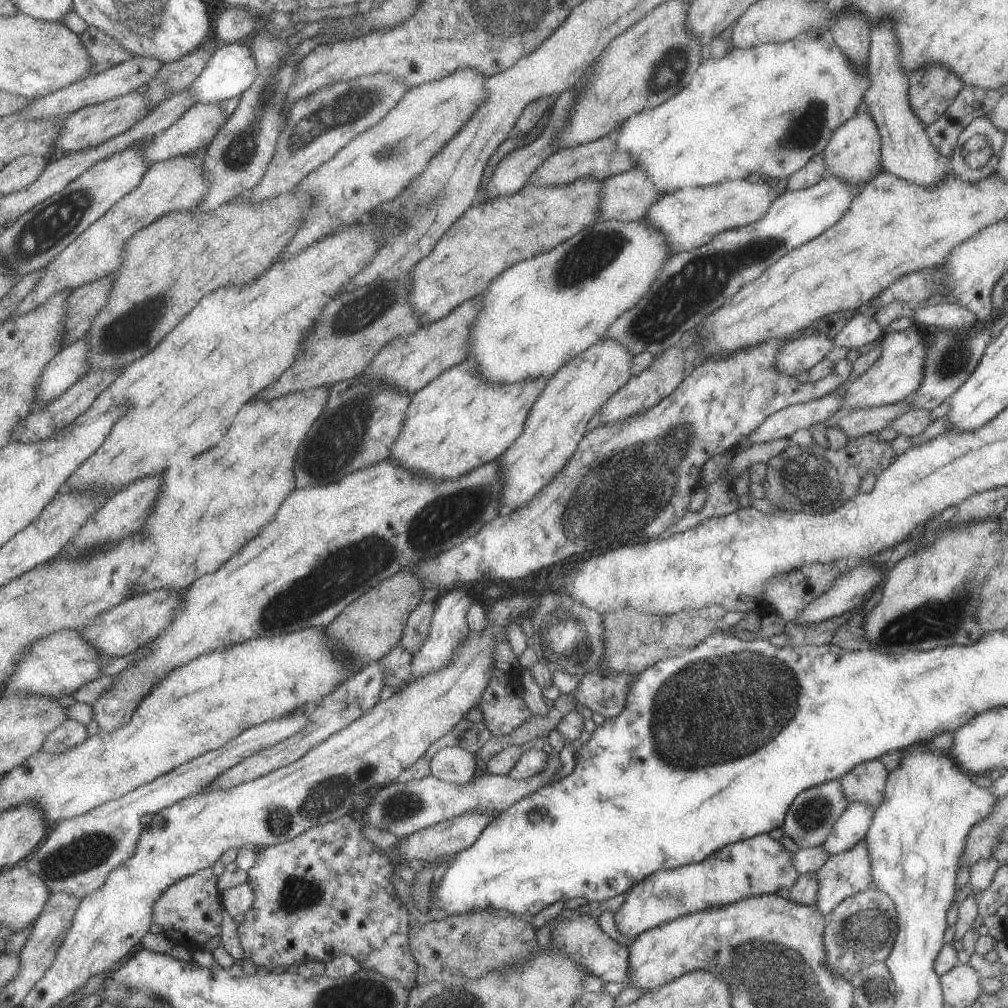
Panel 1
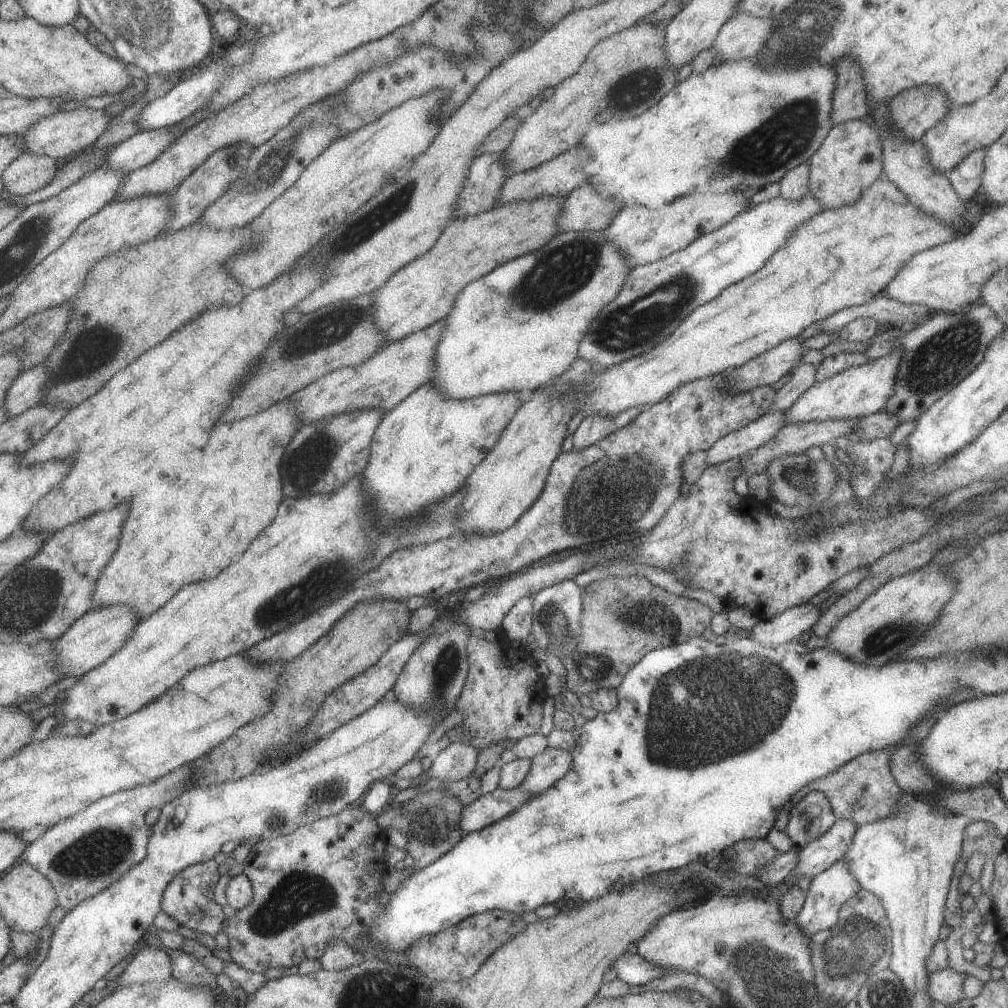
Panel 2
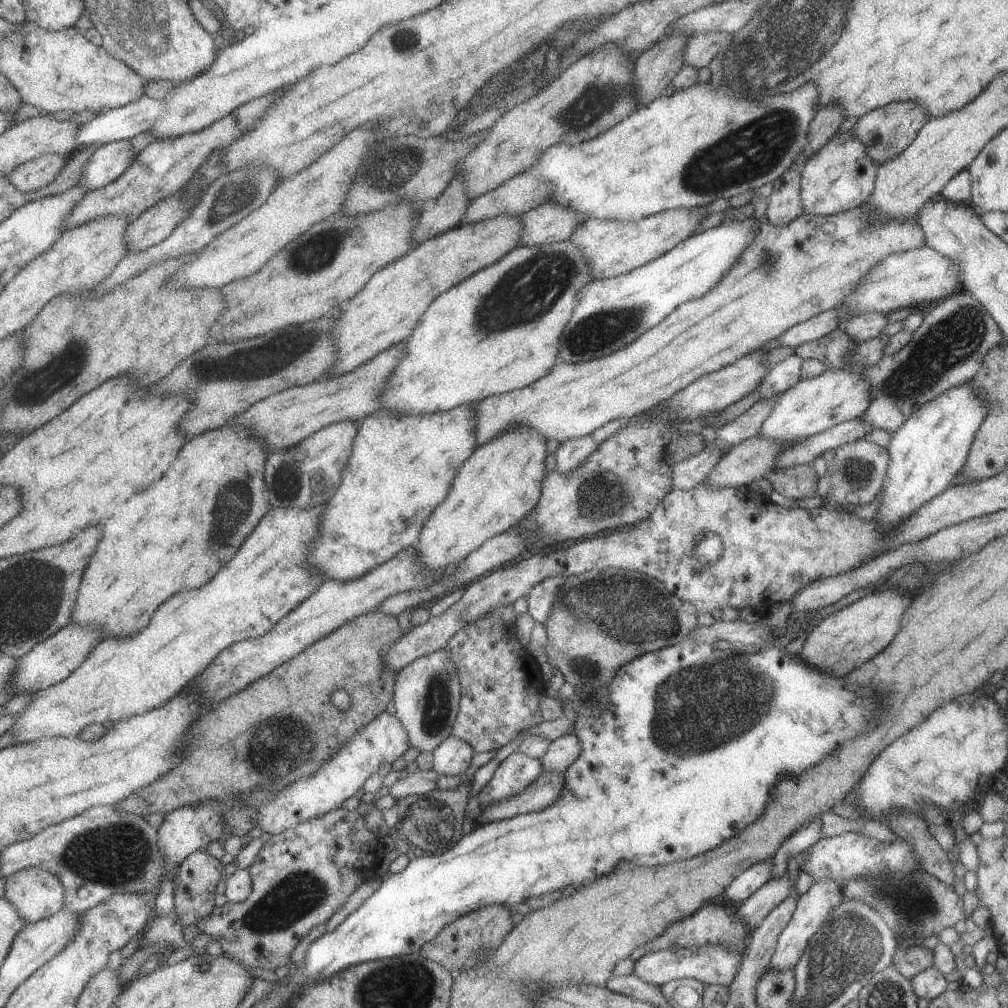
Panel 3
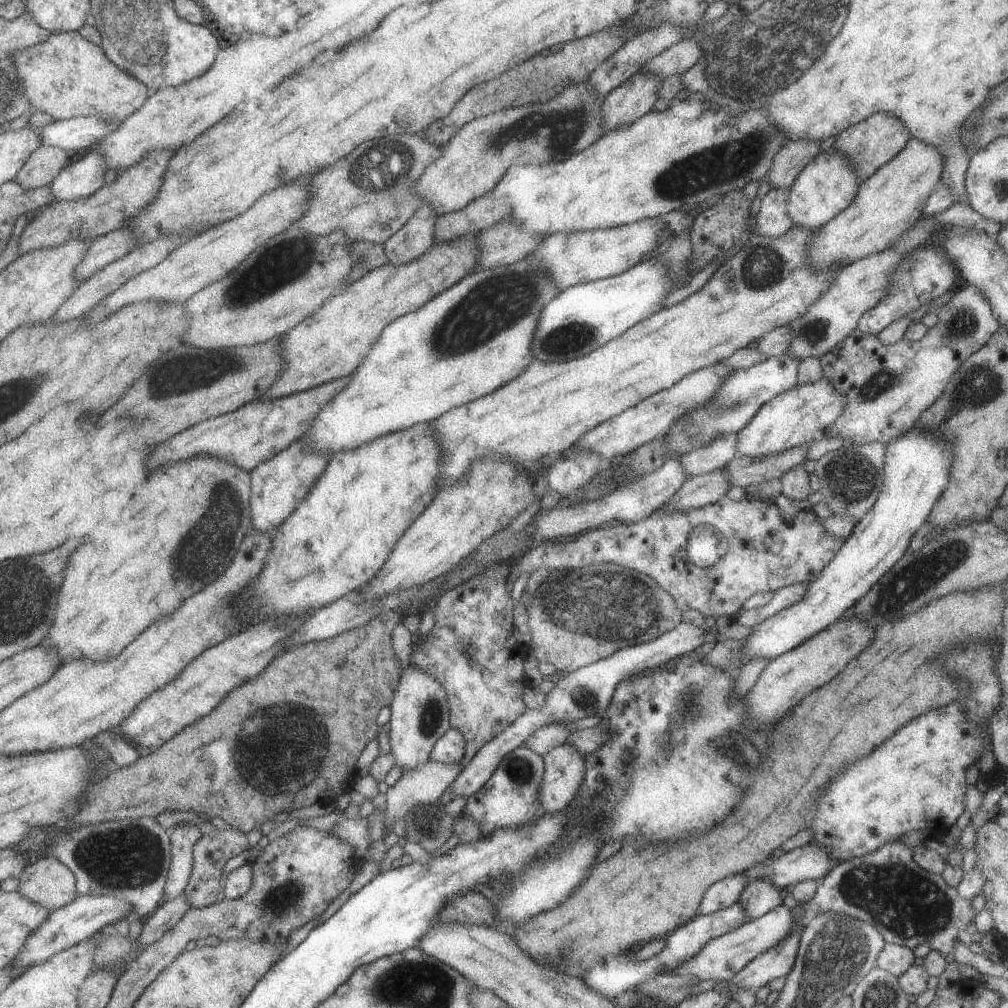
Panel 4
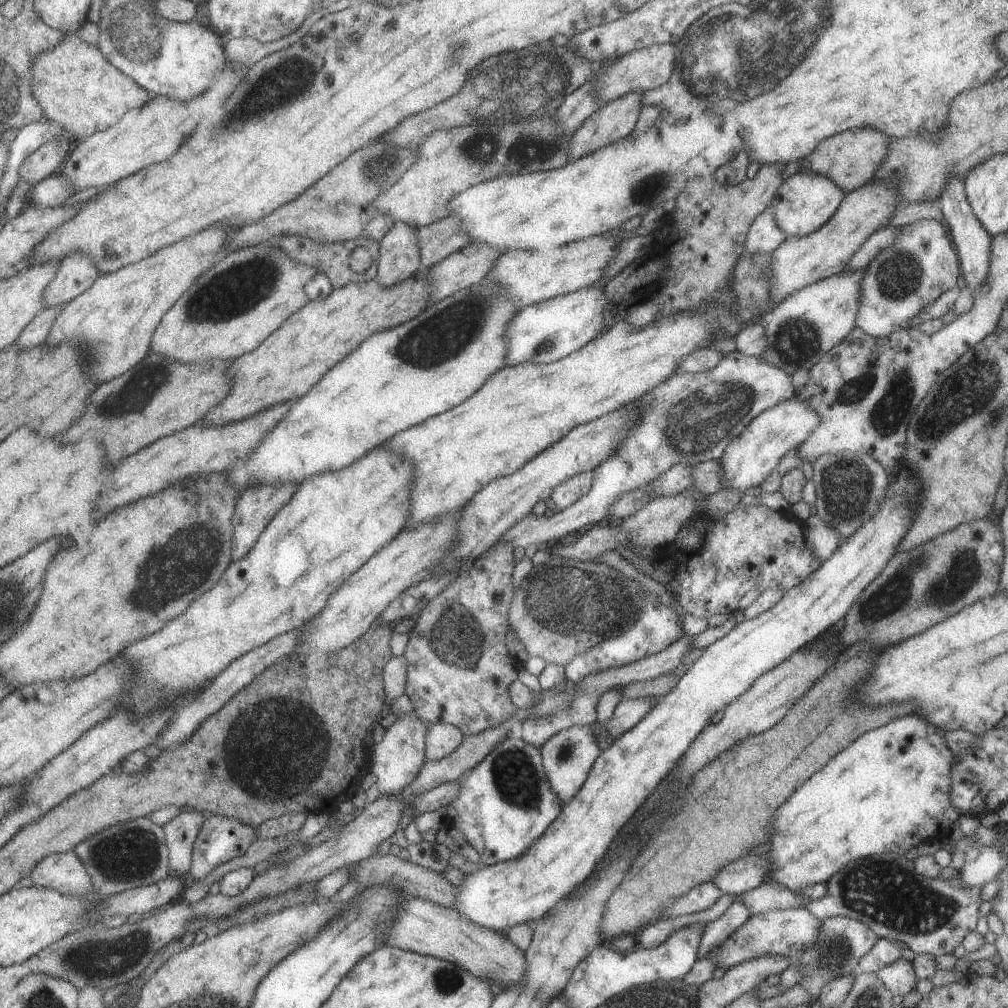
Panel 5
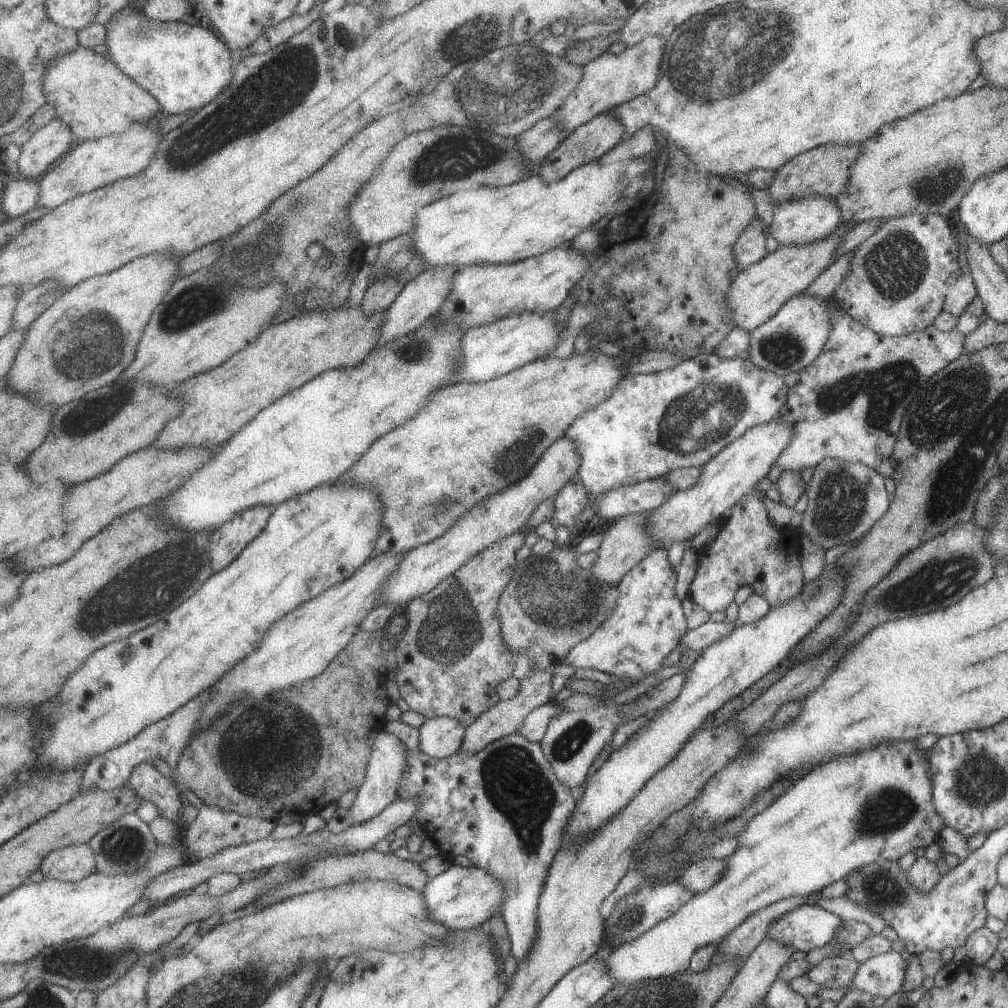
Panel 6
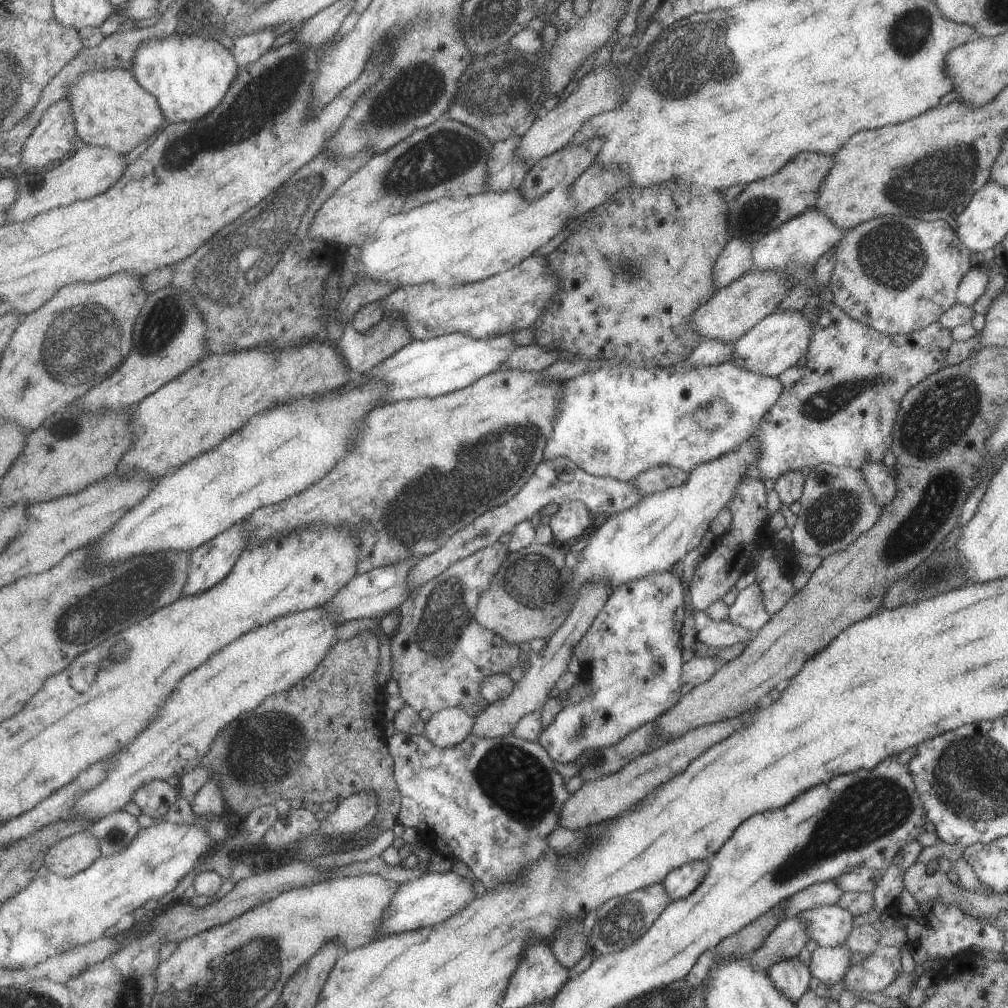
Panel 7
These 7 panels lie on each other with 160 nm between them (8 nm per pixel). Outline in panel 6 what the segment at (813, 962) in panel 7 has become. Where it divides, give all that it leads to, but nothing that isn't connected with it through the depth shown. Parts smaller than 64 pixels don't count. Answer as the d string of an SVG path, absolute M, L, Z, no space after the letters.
M827 956L811 967L806 975L820 988L847 988L852 984L857 969L858 962L852 956Z

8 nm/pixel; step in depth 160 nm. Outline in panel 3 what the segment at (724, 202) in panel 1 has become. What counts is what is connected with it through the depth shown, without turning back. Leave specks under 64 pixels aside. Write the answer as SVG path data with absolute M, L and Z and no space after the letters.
M703 206L661 211L637 221L589 217L576 226L569 240L578 246L586 258L592 277L608 279L628 273L669 252L676 244L694 235L701 220L707 215L705 206Z

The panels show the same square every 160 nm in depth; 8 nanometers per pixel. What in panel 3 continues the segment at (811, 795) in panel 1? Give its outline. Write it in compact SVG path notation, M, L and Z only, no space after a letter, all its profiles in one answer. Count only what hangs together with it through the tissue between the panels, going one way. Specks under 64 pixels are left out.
M813 817L800 824L790 835L785 837L781 846L775 851L771 858L772 878L782 875L787 868L787 858L798 858L801 851L807 850L814 842L821 838L819 833L821 819Z

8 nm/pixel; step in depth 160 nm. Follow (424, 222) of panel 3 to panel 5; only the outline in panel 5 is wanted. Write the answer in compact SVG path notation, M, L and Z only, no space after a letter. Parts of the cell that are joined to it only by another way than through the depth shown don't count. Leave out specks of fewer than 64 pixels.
M395 221L378 242L376 278L383 286L412 277L421 268L416 230L412 224Z

